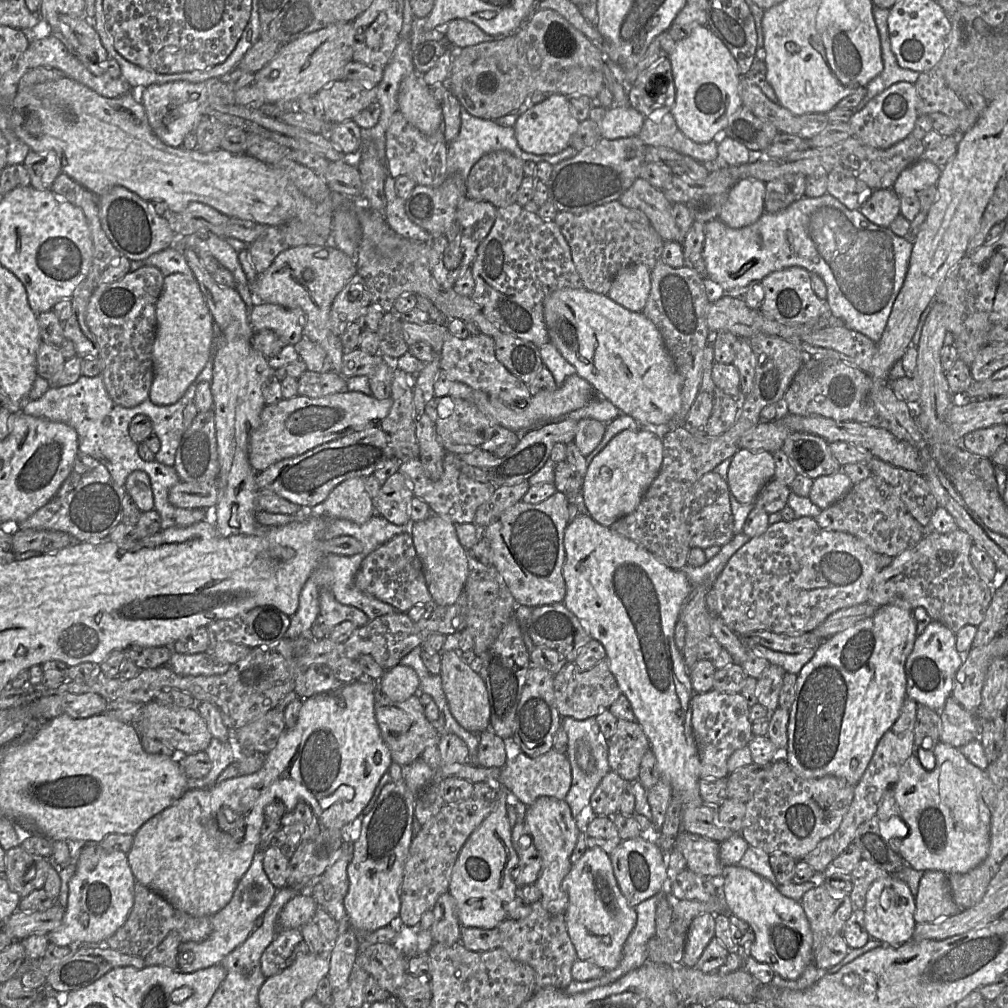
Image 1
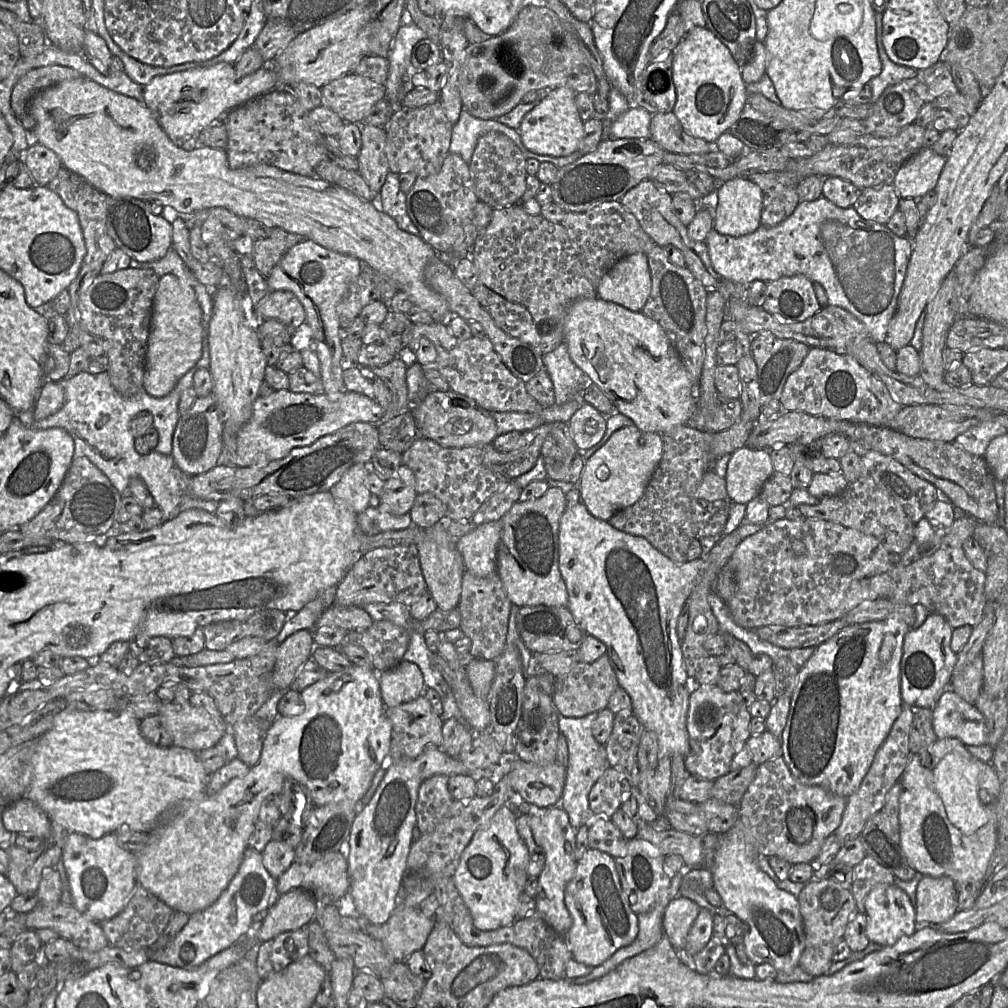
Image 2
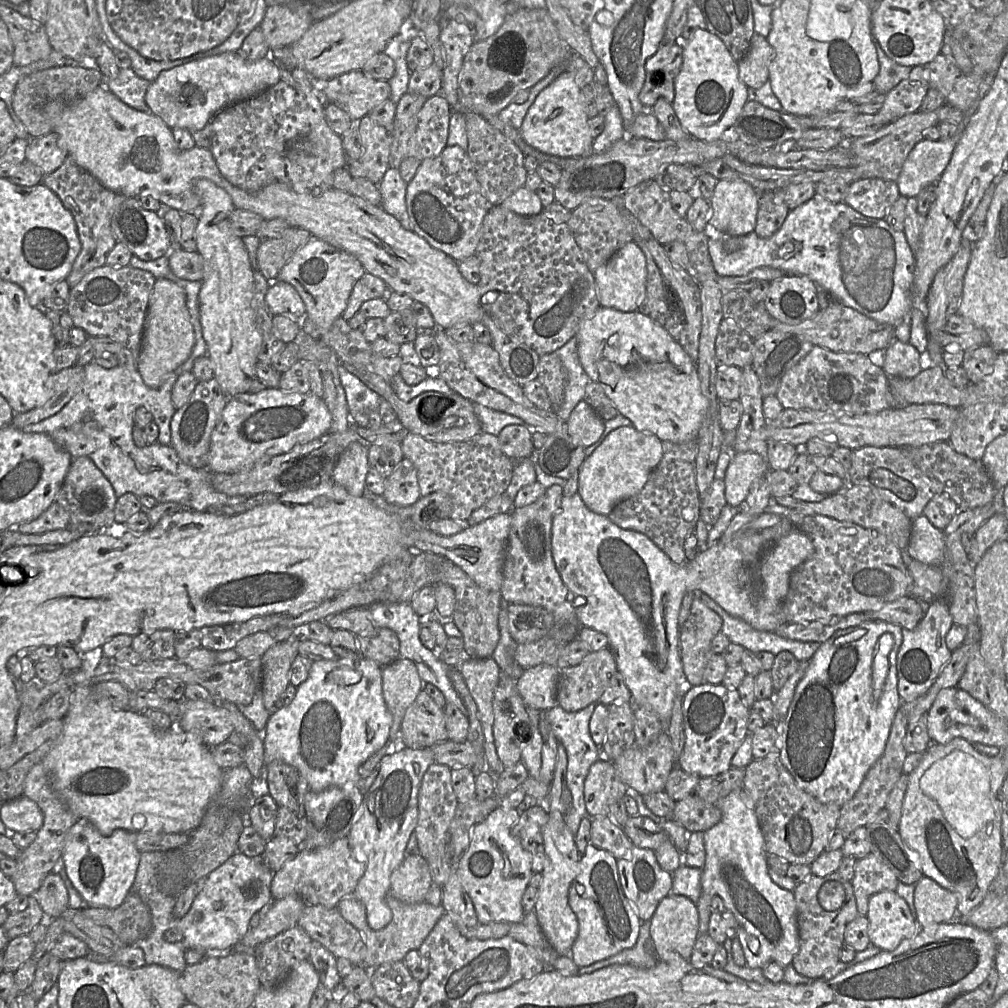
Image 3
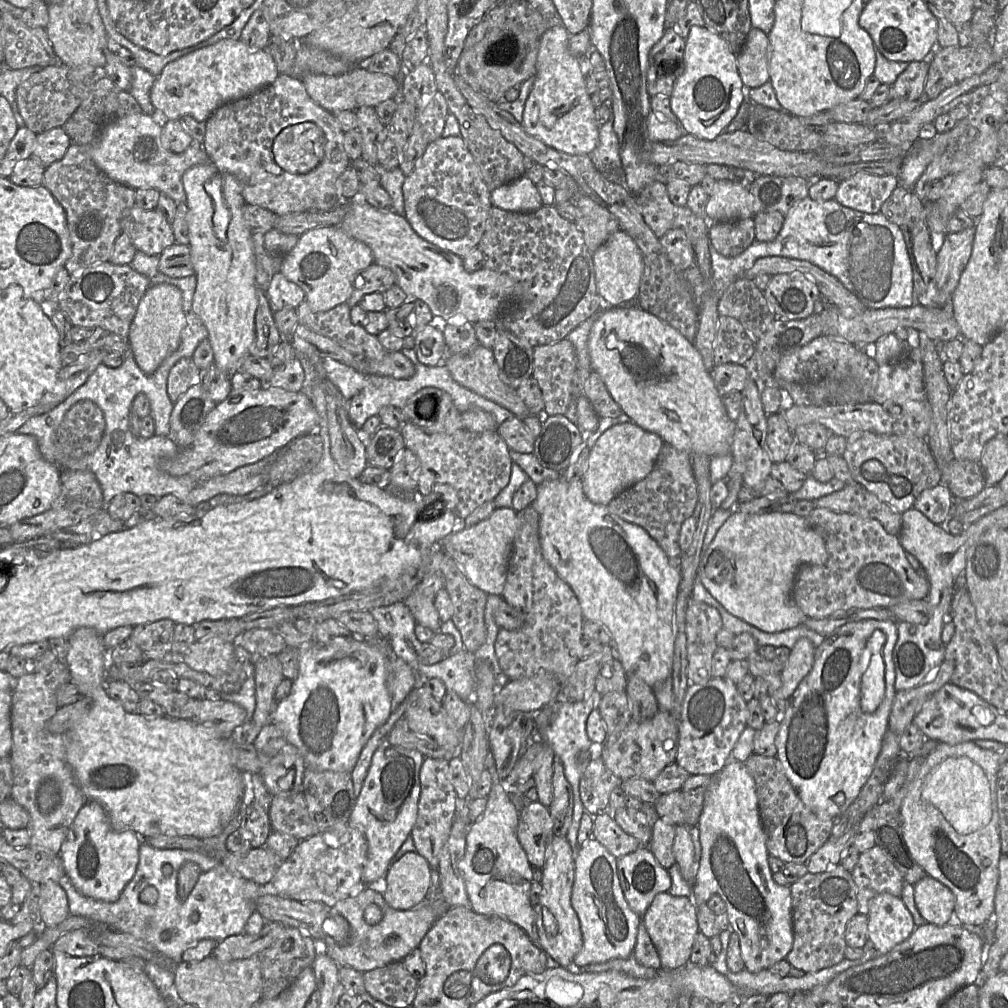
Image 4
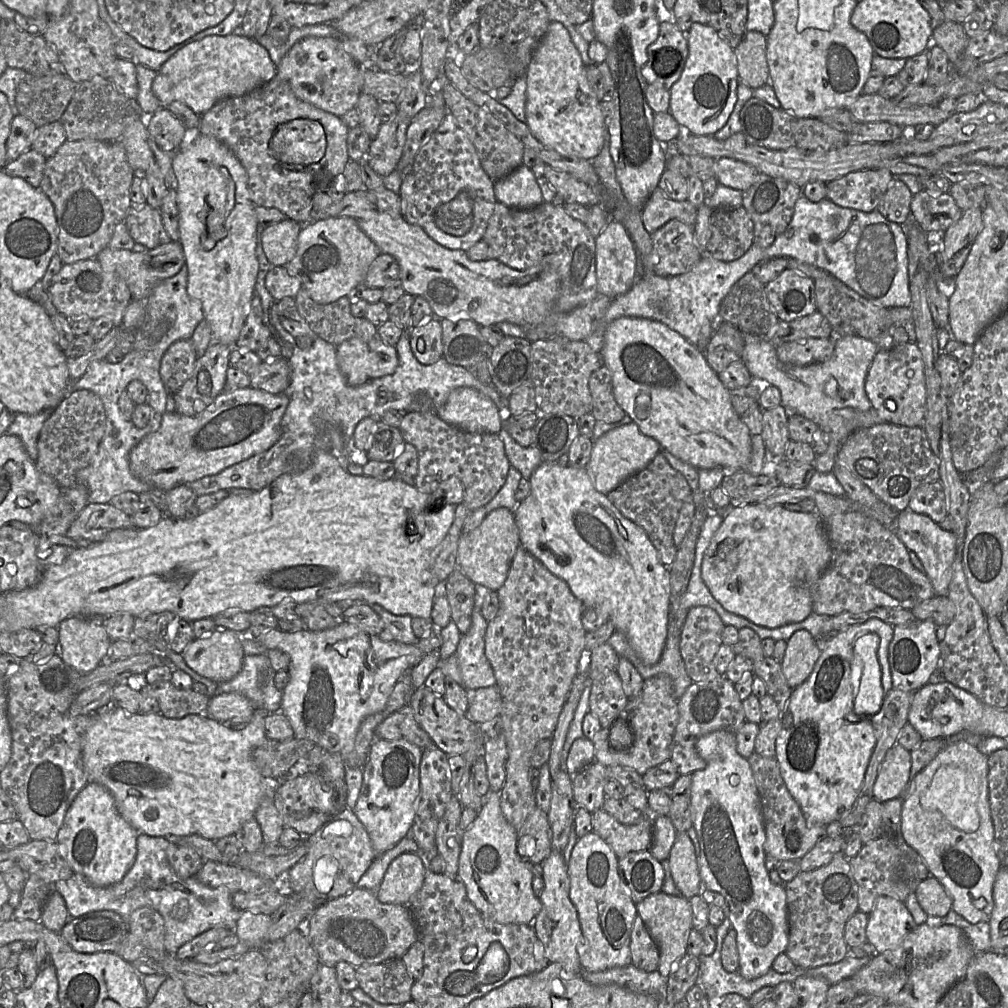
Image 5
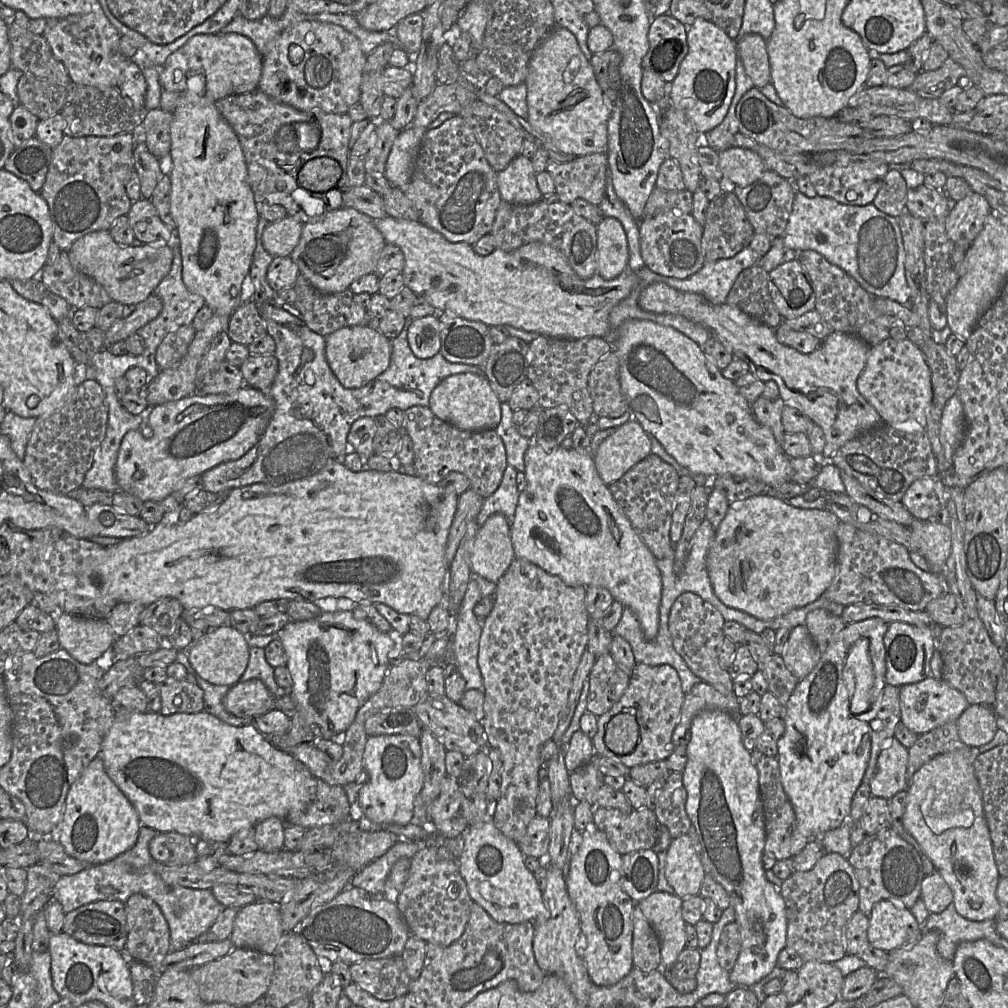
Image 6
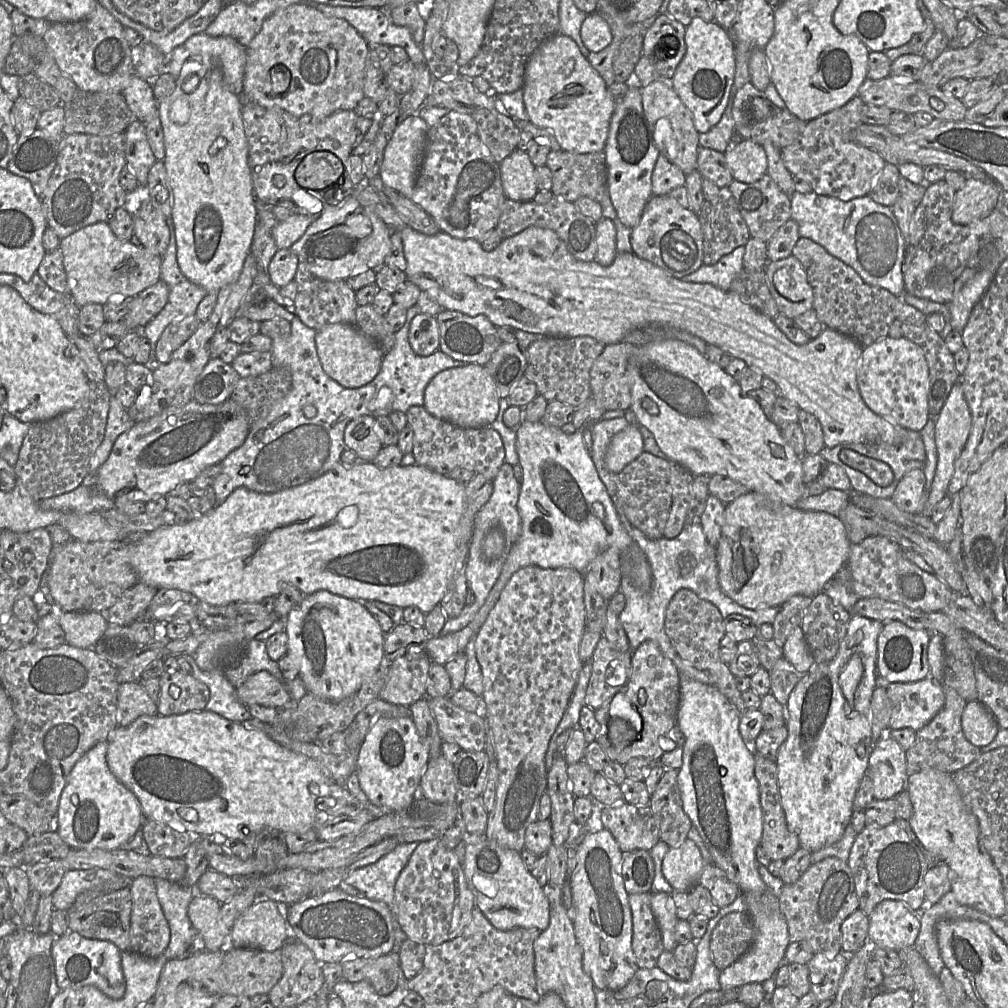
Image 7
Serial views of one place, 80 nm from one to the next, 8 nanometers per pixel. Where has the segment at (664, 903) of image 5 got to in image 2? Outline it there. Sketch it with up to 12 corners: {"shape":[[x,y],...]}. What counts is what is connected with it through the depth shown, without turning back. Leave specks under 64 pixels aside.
{"shape":[[675,897],[665,908],[663,931],[675,950],[685,948],[700,910]]}

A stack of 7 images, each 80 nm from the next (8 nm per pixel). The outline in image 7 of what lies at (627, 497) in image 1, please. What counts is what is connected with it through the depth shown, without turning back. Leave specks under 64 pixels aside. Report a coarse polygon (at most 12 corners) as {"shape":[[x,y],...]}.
{"shape":[[637,424],[612,437],[605,467],[619,474],[643,451]]}

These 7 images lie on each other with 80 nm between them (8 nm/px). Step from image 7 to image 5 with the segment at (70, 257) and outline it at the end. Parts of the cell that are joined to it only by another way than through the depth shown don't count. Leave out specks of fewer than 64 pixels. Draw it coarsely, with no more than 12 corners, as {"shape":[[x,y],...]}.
{"shape":[[180,242],[145,252],[104,248],[95,258],[147,299],[186,263]]}

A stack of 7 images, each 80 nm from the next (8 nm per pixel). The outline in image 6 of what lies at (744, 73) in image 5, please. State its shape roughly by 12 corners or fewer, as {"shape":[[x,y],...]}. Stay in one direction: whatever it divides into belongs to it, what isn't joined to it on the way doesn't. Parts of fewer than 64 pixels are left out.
{"shape":[[736,40],[747,76],[760,89],[771,82],[766,41]]}

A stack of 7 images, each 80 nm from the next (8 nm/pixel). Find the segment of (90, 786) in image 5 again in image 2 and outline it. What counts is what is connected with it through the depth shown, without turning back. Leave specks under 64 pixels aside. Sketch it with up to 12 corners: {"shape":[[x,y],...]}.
{"shape":[[116,832],[68,833],[73,906],[101,923],[126,907],[137,855]]}

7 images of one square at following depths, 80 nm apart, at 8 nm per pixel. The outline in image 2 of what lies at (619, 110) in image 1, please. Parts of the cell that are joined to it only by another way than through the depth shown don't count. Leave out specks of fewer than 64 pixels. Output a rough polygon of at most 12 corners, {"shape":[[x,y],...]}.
{"shape":[[630,106],[610,127],[610,138],[651,137],[652,114]]}

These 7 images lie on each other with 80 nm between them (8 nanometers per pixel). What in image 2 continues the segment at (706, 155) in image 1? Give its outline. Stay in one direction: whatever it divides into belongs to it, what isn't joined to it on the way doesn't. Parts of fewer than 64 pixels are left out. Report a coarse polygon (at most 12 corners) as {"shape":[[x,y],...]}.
{"shape":[[672,111],[652,114],[665,151],[705,154],[715,146],[686,132]]}

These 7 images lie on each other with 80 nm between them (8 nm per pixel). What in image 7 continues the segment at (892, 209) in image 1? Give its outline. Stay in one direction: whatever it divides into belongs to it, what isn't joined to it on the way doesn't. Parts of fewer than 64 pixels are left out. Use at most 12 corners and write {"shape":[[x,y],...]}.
{"shape":[[863,100],[808,121],[780,150],[820,195],[869,195],[886,161],[851,140]]}

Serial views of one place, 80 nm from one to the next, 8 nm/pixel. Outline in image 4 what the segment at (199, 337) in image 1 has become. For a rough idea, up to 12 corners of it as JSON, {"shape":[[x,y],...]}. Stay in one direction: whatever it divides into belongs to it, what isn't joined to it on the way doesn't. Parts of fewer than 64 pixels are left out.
{"shape":[[151,285],[128,336],[142,372],[178,349],[185,325],[181,290]]}

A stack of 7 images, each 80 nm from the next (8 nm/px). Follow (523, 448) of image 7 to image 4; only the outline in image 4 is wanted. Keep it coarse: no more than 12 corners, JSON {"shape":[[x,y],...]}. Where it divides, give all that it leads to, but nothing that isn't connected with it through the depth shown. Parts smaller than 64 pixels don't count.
{"shape":[[582,479],[538,484],[543,557],[626,676],[672,677],[680,567]]}

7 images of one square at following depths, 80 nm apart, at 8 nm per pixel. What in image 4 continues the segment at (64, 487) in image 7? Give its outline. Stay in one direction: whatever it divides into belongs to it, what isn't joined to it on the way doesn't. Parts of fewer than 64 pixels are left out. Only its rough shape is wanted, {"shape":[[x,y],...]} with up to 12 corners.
{"shape":[[73,405],[54,434],[56,450],[80,459],[105,431],[100,407]]}

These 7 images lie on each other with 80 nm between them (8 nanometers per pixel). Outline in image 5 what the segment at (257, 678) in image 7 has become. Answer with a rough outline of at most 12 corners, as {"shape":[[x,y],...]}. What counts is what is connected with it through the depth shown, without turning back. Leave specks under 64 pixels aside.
{"shape":[[240,693],[215,695],[206,715],[227,727],[248,723],[253,704]]}

